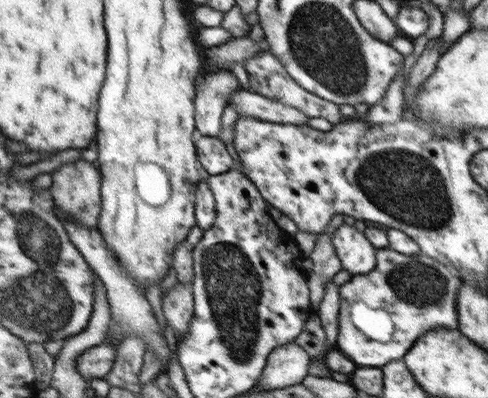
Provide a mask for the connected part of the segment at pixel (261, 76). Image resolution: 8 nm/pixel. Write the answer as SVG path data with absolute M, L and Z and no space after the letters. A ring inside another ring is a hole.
M262 50L254 54L247 62L244 62L243 66L249 75L250 90L253 93L271 100L278 100L287 106L292 106L300 110L305 116L308 116L308 118L321 117L334 125L343 121L338 104L321 99L319 96L299 87L297 82L286 71L285 65L280 60L277 60L277 57L269 51Z

